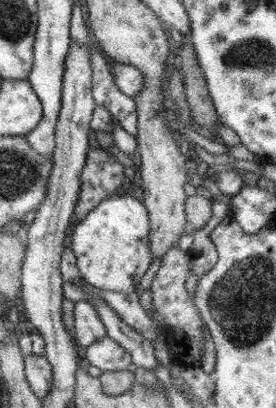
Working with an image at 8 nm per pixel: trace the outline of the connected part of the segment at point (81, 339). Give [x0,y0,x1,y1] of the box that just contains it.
[73,301,108,349]

